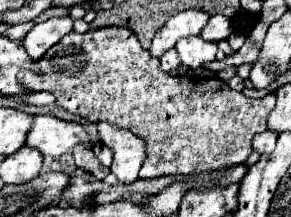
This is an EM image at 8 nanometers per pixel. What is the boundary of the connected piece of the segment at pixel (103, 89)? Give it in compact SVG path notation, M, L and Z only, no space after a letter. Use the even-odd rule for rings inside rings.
M104 27L104 29L96 29L96 31L88 31L88 33L68 33L64 39L60 39L56 45L52 45L46 55L42 59L36 61L36 67L38 67L38 73L30 71L30 69L20 69L18 73L18 79L22 83L22 87L30 89L30 91L48 91L56 97L56 105L58 107L64 107L66 111L70 113L78 113L80 117L88 119L90 123L98 125L100 121L106 121L110 125L116 125L120 129L128 129L132 131L134 135L142 137L146 141L146 161L140 169L140 179L152 179L152 177L178 177L178 175L190 175L190 173L200 173L200 171L214 171L214 169L220 169L220 167L228 167L228 165L236 165L236 163L244 163L246 157L250 155L252 151L252 137L260 131L266 131L266 121L268 121L268 113L272 111L274 107L274 93L268 93L266 97L260 97L260 99L250 99L246 97L244 93L238 93L238 91L232 91L230 87L224 87L226 83L220 81L220 79L200 79L200 77L194 77L194 75L170 75L166 71L160 69L160 61L156 57L152 57L146 49L140 47L136 35L130 31L130 29L124 29L124 27Z

